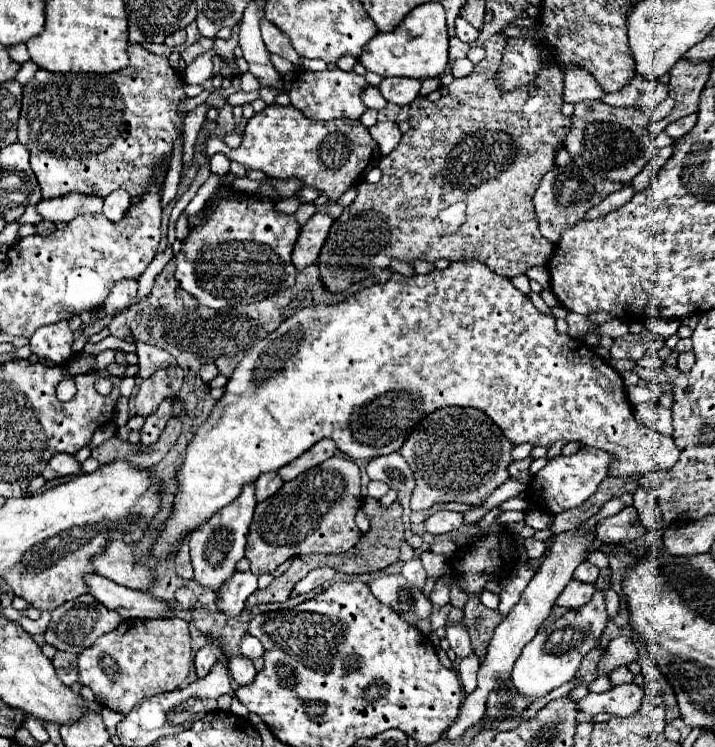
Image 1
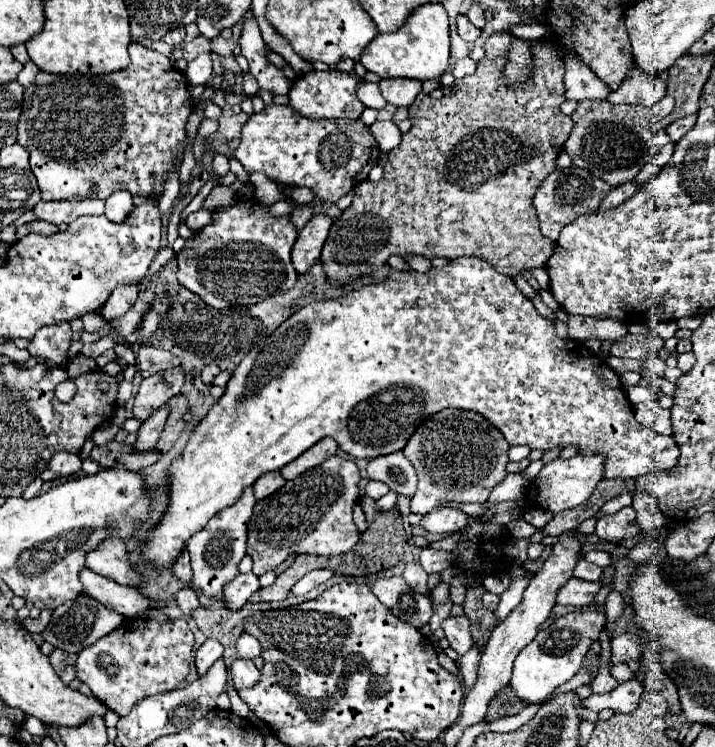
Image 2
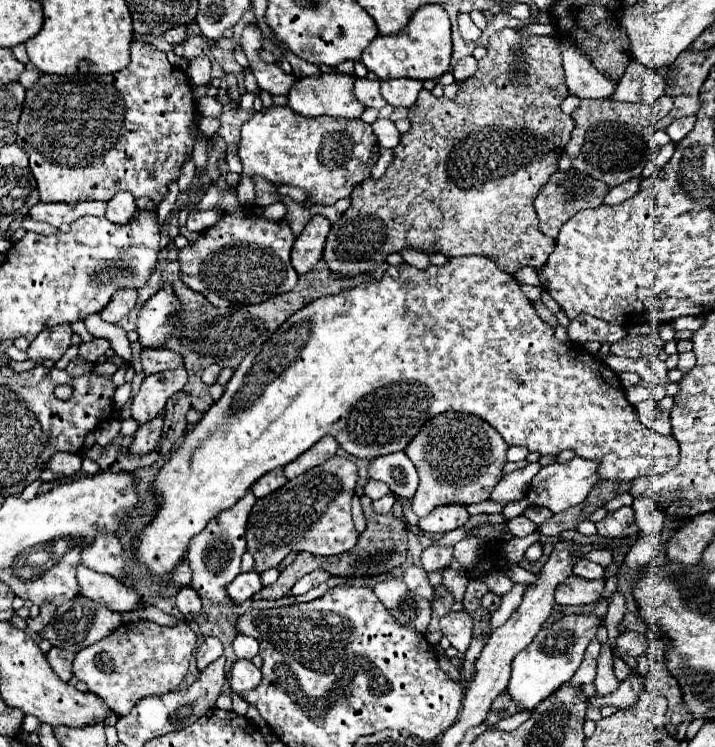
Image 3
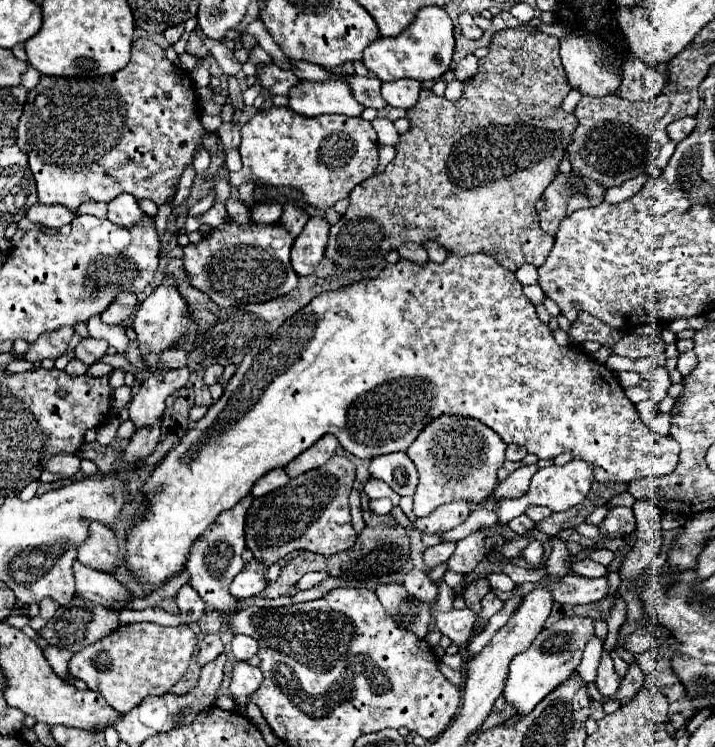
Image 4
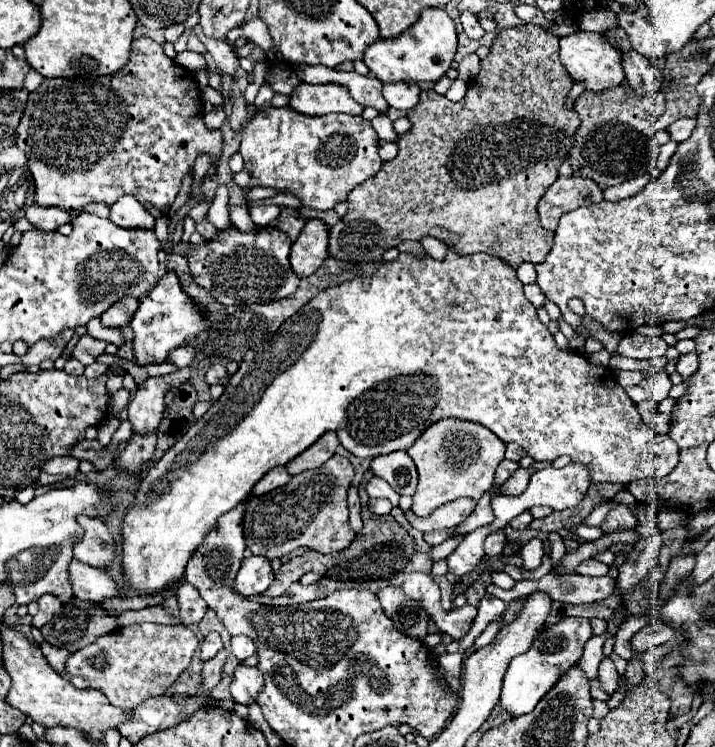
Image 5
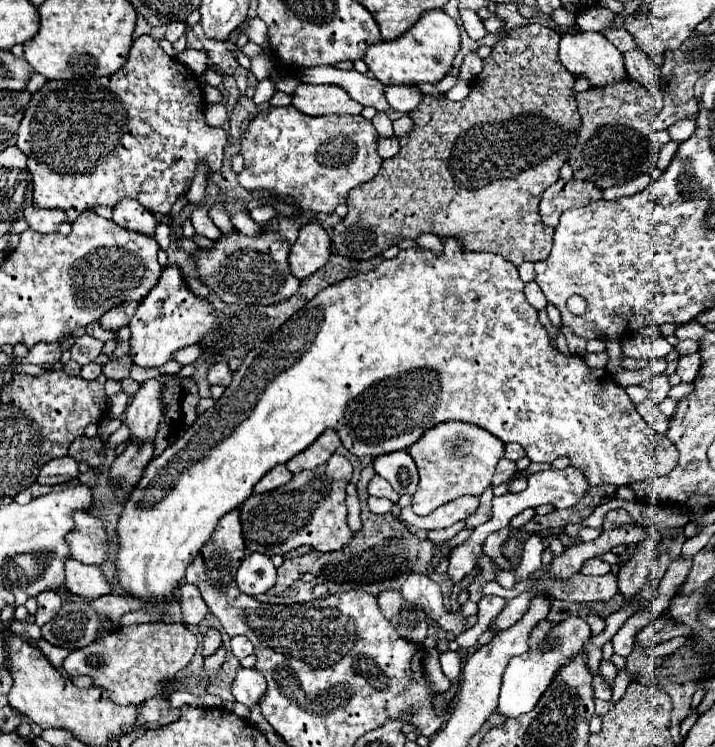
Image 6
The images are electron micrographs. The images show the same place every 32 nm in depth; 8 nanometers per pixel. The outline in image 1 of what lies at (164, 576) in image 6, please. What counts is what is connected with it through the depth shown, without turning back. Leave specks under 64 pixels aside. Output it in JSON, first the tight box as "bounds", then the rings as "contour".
{"bounds":[154,260,680,558],"contour":[[[476,260],[452,262],[446,270],[434,270],[426,276],[418,274],[412,278],[406,278],[406,276],[400,276],[394,272],[386,284],[374,284],[370,288],[364,288],[358,294],[348,296],[344,302],[340,302],[336,306],[304,308],[302,312],[298,312],[296,316],[282,322],[272,334],[268,334],[264,340],[260,340],[256,346],[252,346],[248,350],[248,354],[242,358],[242,362],[236,366],[232,378],[228,380],[226,392],[218,400],[212,416],[208,418],[208,422],[204,422],[204,426],[198,430],[194,440],[188,444],[186,458],[184,458],[184,464],[180,466],[180,474],[178,474],[180,492],[176,494],[176,508],[174,508],[174,514],[168,520],[166,530],[162,532],[158,544],[154,546],[154,554],[160,558],[168,558],[170,554],[174,554],[180,540],[188,532],[196,530],[196,526],[200,526],[200,522],[208,520],[208,516],[216,514],[220,508],[230,504],[240,494],[240,488],[244,484],[254,482],[264,472],[280,470],[282,466],[290,464],[300,454],[304,454],[308,448],[312,448],[316,442],[320,442],[324,438],[332,438],[336,442],[338,450],[344,452],[348,458],[372,460],[376,456],[398,452],[402,448],[404,440],[408,438],[408,432],[412,432],[412,428],[422,420],[422,416],[426,416],[438,408],[444,408],[444,406],[482,408],[482,412],[486,412],[502,428],[506,438],[514,444],[530,442],[534,446],[552,446],[558,440],[566,440],[566,442],[578,440],[582,446],[596,446],[596,448],[602,448],[606,452],[612,452],[614,462],[610,468],[610,476],[648,474],[654,470],[672,468],[672,464],[676,464],[676,458],[680,454],[670,436],[656,434],[634,420],[632,404],[628,402],[622,376],[604,358],[600,358],[590,346],[586,346],[584,340],[572,338],[568,334],[560,334],[556,330],[556,318],[552,314],[542,314],[530,302],[528,296],[524,296],[520,290],[516,290],[512,286],[512,282],[508,278],[496,276],[486,264],[480,264]]]}

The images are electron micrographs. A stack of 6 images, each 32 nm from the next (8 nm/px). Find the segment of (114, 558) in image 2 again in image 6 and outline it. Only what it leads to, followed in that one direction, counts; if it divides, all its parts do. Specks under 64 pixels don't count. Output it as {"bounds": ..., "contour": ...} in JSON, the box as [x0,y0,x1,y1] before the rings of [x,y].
{"bounds":[68,512,108,566],"contour":[[[74,512],[76,530],[68,534],[68,544],[72,558],[82,564],[100,566],[108,560],[108,534],[102,520],[88,512]]]}

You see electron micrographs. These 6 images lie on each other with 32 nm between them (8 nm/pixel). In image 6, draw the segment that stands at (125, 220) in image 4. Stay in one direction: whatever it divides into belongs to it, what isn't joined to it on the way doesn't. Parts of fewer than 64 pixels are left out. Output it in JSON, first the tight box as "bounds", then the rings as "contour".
{"bounds":[112,198,156,234],"contour":[[[122,198],[114,208],[112,208],[112,220],[134,232],[144,232],[144,234],[154,234],[156,230],[156,218],[150,210],[146,210],[138,200],[134,198]]]}

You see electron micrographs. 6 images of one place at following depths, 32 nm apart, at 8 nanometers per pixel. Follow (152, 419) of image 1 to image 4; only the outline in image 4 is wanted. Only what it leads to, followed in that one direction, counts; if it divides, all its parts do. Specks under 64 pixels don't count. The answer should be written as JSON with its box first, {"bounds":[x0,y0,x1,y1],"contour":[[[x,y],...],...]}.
{"bounds":[124,420,160,462],"contour":[[[160,420],[148,428],[140,428],[130,444],[126,446],[124,450],[124,458],[128,462],[134,462],[134,460],[140,460],[140,458],[146,458],[154,452],[154,446],[160,442]]]}

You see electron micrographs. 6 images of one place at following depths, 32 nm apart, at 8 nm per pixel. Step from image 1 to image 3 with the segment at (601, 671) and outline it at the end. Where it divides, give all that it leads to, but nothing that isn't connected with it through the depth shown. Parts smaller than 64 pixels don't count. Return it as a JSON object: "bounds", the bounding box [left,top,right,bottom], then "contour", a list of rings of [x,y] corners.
{"bounds":[612,632,648,658],"contour":[[[622,632],[612,644],[612,648],[616,658],[624,658],[626,654],[632,658],[638,658],[648,650],[648,638],[646,634],[640,634],[640,632]]]}

